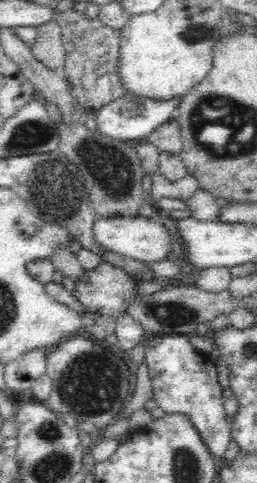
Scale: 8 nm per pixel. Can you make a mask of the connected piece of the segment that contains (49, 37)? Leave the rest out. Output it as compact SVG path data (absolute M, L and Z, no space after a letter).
M50 22L50 30L46 30L46 26L43 24L39 25L37 30L39 34L31 48L33 55L44 67L60 71L65 62L61 28L56 22Z

